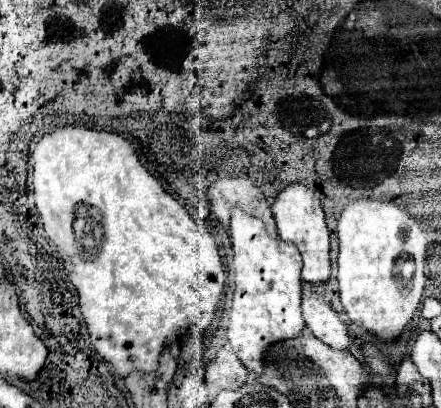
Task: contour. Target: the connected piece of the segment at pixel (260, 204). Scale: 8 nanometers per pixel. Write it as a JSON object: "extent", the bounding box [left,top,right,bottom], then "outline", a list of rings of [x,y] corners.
{"extent":[207,176,277,238],"outline":[[[239,176],[219,178],[209,186],[207,200],[211,204],[211,210],[225,228],[229,228],[229,210],[239,204],[245,212],[261,218],[267,226],[267,232],[273,238],[277,238],[277,226],[271,212],[271,204],[263,196],[261,188],[255,186],[249,178],[239,178]]]}

